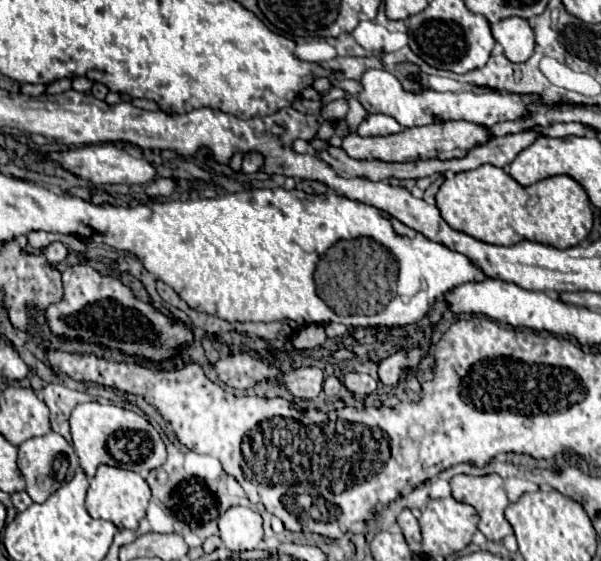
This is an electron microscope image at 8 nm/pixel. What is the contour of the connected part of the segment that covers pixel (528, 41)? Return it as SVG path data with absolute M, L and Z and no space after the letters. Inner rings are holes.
M518 16L492 24L492 34L512 62L526 62L534 52L534 32L530 24Z

